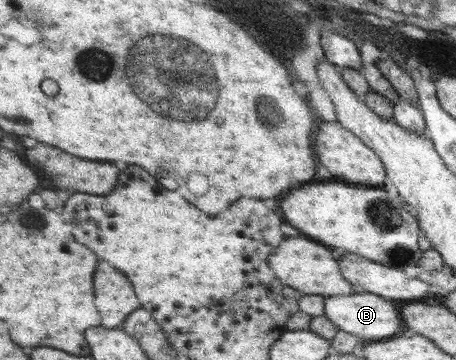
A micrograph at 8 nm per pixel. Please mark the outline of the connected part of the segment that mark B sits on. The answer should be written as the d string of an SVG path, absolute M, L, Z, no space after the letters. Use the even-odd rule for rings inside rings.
M363 293L351 296L327 297L324 300L324 315L339 329L361 336L364 340L383 340L395 336L401 328L405 328L402 316L391 299L381 298L378 295Z

